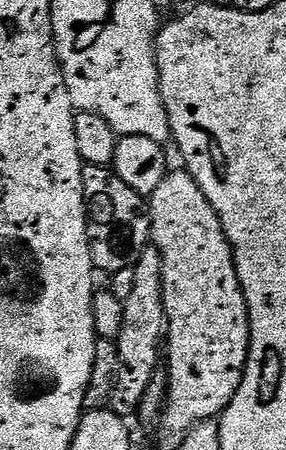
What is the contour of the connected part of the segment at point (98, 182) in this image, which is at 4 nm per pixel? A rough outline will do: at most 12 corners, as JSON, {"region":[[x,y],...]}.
{"region":[[83,164],[96,272],[137,265],[148,200],[114,166]]}

